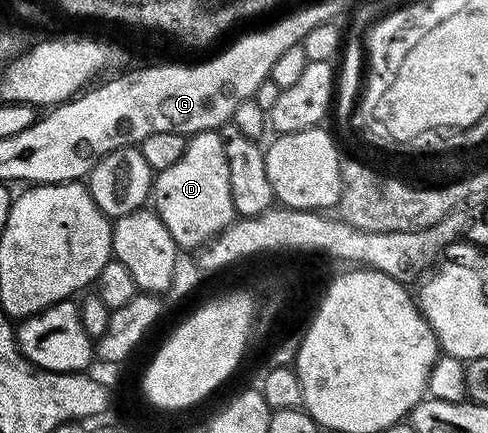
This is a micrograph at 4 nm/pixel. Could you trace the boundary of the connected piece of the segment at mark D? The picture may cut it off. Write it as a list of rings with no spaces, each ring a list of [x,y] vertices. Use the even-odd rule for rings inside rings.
[[[220,130],[199,132],[192,136],[185,144],[181,159],[175,161],[175,165],[156,172],[151,203],[181,249],[204,247],[234,222],[229,162]]]

